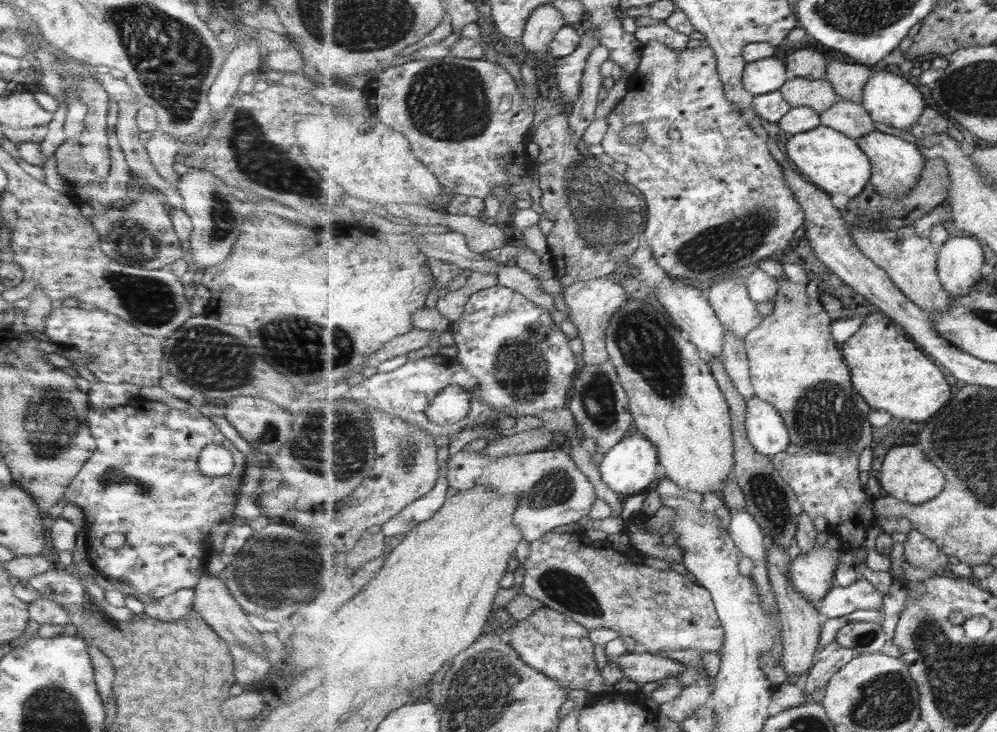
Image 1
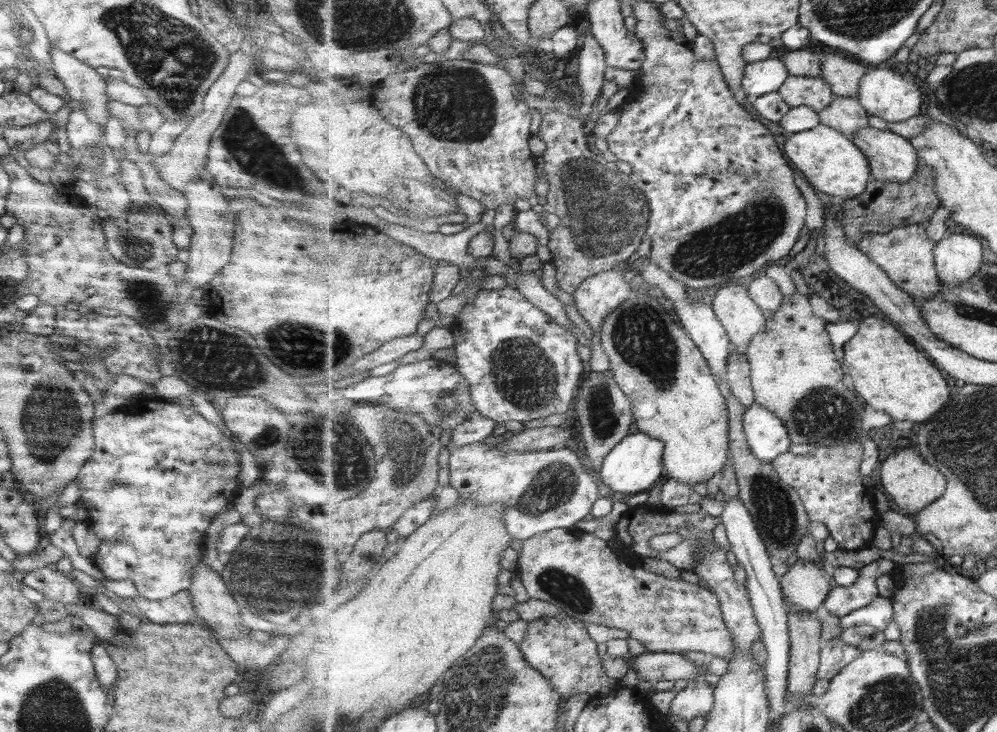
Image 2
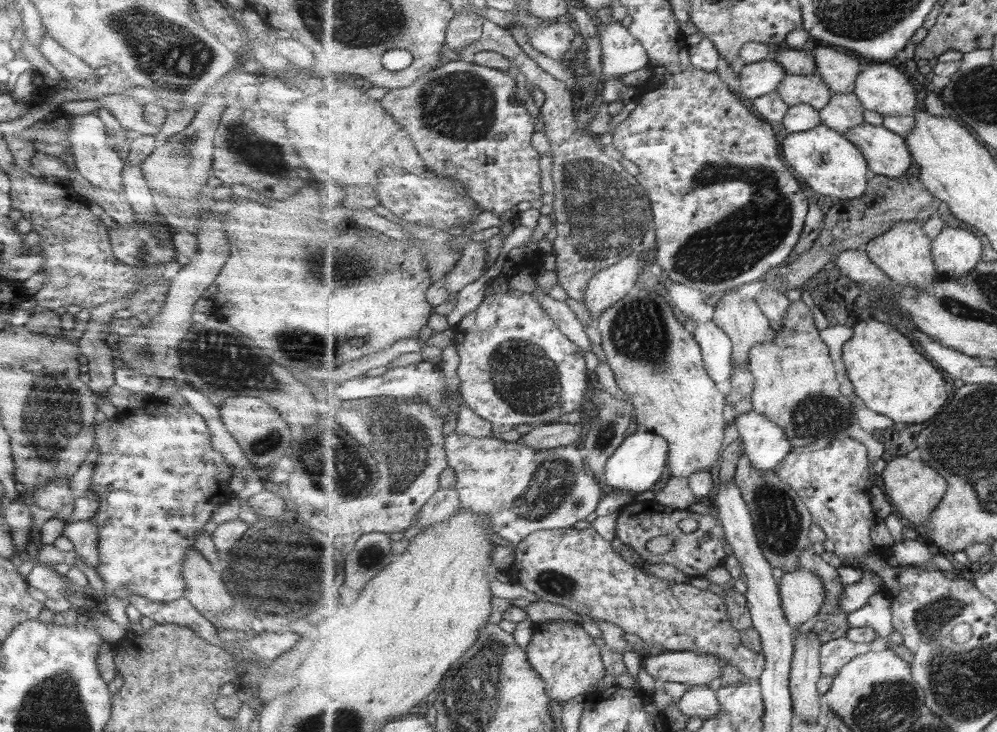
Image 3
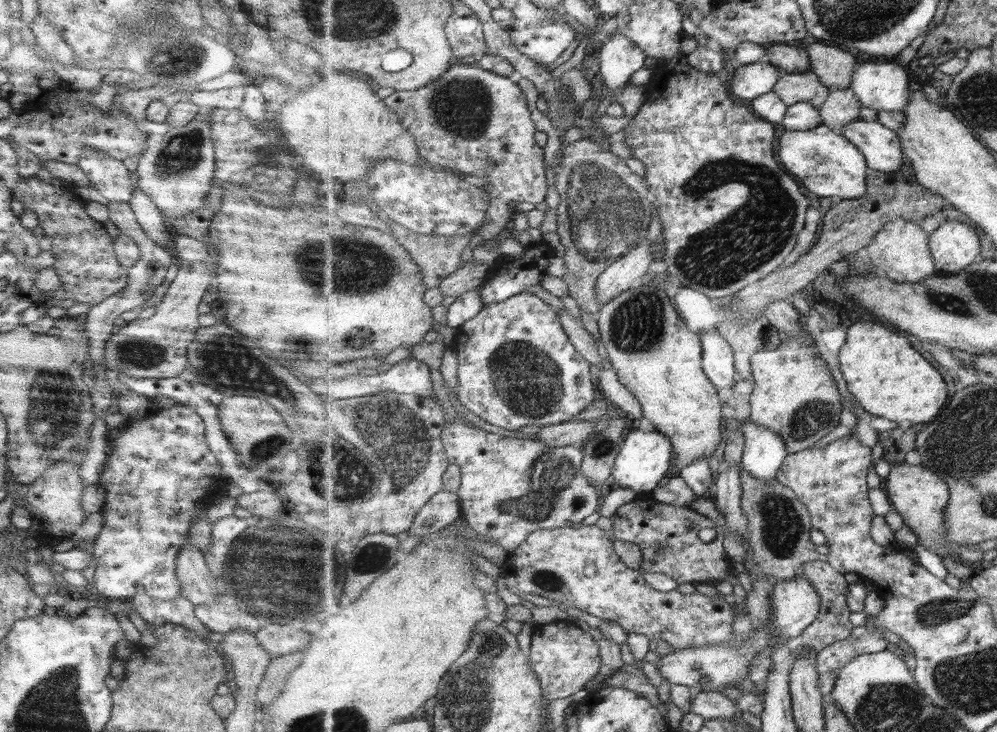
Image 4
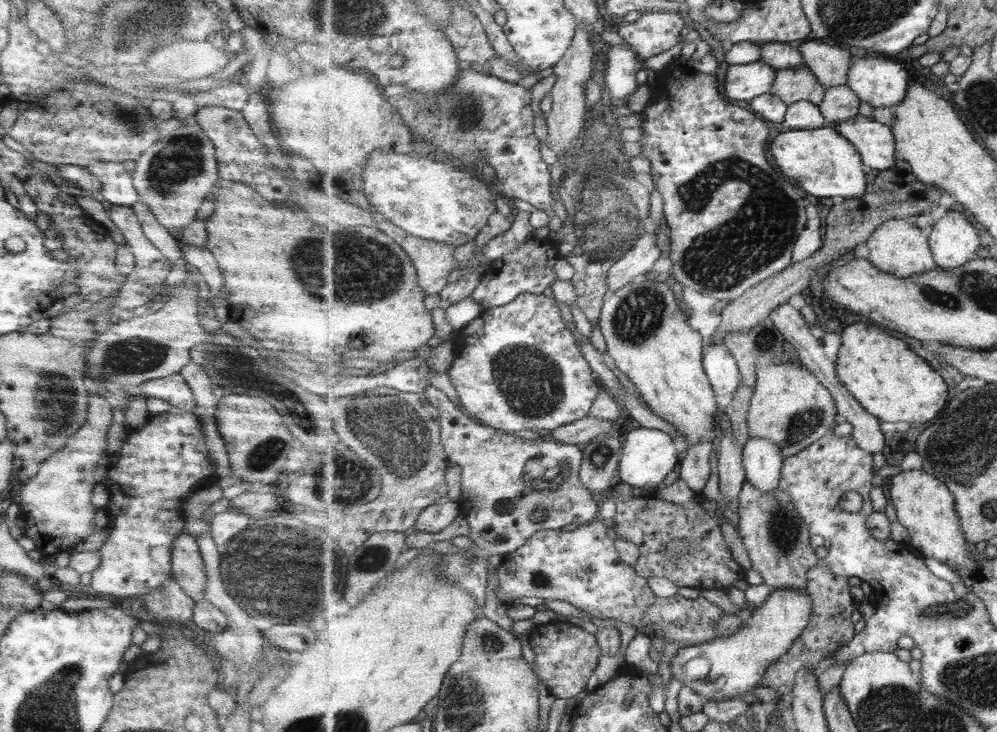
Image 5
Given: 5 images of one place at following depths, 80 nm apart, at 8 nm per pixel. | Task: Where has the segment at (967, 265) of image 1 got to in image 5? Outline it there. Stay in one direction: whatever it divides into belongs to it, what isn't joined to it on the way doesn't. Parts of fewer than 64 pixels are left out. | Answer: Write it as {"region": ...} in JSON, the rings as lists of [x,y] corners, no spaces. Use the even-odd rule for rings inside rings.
{"region":[[[955,205],[928,231],[929,244],[936,263],[949,270],[959,268],[977,258],[981,238],[977,228]]]}

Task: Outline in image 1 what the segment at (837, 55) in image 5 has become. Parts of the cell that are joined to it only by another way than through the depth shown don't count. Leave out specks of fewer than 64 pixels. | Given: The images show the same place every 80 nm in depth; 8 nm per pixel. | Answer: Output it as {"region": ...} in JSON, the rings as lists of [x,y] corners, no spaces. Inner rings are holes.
{"region":[[[835,60],[827,65],[825,79],[832,82],[833,88],[841,99],[863,104],[865,85],[872,76],[873,70],[869,66]]]}

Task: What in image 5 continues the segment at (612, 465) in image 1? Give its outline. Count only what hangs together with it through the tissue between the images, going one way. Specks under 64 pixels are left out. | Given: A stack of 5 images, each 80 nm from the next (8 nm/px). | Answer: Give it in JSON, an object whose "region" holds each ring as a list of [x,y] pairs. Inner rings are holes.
{"region":[[[639,427],[631,430],[624,441],[619,466],[618,482],[635,488],[652,489],[663,486],[665,476],[675,470],[679,462],[680,447],[671,435],[663,430]]]}

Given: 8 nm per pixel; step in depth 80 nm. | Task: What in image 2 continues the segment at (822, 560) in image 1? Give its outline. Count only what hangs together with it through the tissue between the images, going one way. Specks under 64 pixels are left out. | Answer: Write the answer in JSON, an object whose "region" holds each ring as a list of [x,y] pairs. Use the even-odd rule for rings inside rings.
{"region":[[[798,559],[780,576],[787,608],[815,613],[832,591],[833,580],[828,567],[827,564]]]}

